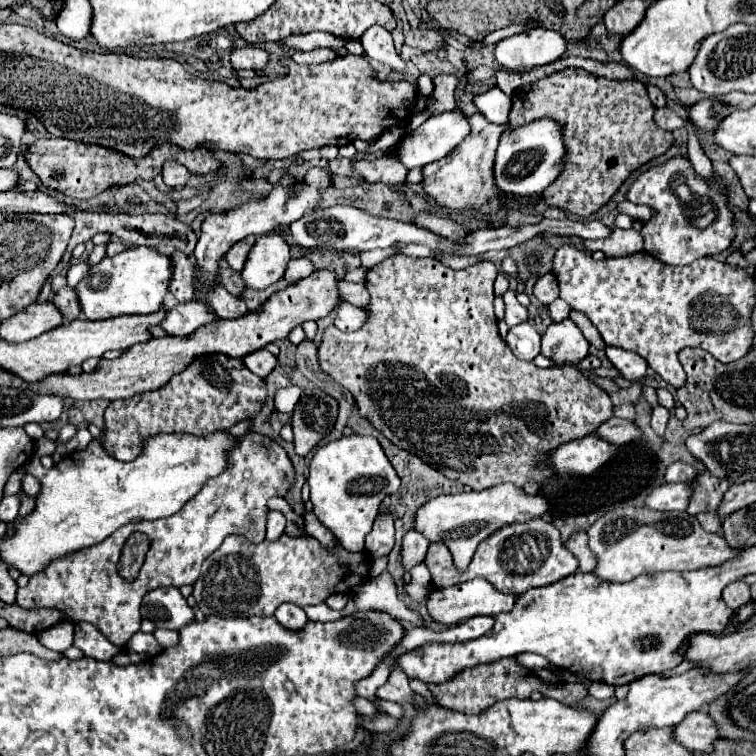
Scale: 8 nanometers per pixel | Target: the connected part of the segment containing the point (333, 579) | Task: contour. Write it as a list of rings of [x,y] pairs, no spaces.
[[[232,534],[226,536],[222,546],[204,560],[202,576],[194,584],[194,600],[206,616],[272,616],[284,602],[292,602],[296,606],[320,604],[328,594],[352,590],[354,584],[362,582],[368,575],[366,552],[348,552],[340,542],[337,542],[334,552],[328,552],[310,536],[290,538],[282,534],[274,542],[264,540],[260,544],[252,544],[244,536]]]

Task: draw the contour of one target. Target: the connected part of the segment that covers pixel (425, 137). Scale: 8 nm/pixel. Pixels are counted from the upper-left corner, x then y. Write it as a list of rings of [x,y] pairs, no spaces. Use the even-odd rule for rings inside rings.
[[[442,112],[438,116],[430,116],[424,124],[420,124],[414,132],[406,134],[396,146],[390,148],[390,152],[408,168],[422,168],[430,162],[436,162],[450,154],[466,136],[470,134],[470,124],[462,112]]]

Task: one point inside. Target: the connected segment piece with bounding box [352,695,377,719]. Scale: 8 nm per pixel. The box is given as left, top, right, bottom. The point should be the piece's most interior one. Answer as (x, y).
(362, 705)

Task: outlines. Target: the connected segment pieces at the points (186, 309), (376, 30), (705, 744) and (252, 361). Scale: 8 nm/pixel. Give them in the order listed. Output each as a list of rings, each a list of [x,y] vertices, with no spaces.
[[[186,302],[186,304],[176,304],[166,320],[162,322],[162,328],[166,332],[170,332],[172,336],[188,336],[192,334],[196,328],[214,322],[216,314],[212,310],[208,310],[202,302]]]
[[[374,26],[370,28],[362,38],[360,38],[364,52],[379,62],[390,64],[394,70],[404,70],[406,62],[396,54],[394,50],[394,42],[392,42],[392,34],[382,28],[382,26]]]
[[[690,712],[682,724],[674,726],[674,740],[688,750],[712,752],[714,740],[718,740],[718,728],[706,712]]]
[[[260,348],[258,352],[252,352],[250,356],[246,356],[244,358],[244,364],[256,376],[266,378],[274,370],[274,366],[276,366],[276,356],[270,354],[266,348]]]

